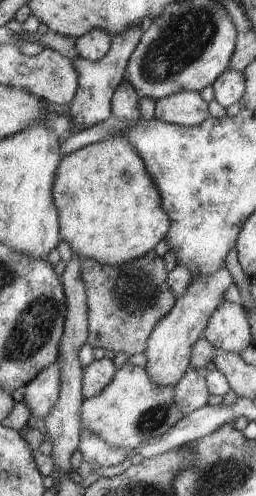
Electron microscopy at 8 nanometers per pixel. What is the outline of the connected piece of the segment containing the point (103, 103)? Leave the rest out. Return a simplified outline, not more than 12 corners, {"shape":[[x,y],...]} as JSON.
{"shape":[[141,25],[112,36],[97,61],[71,59],[77,89],[71,100],[73,134],[111,115]]}

